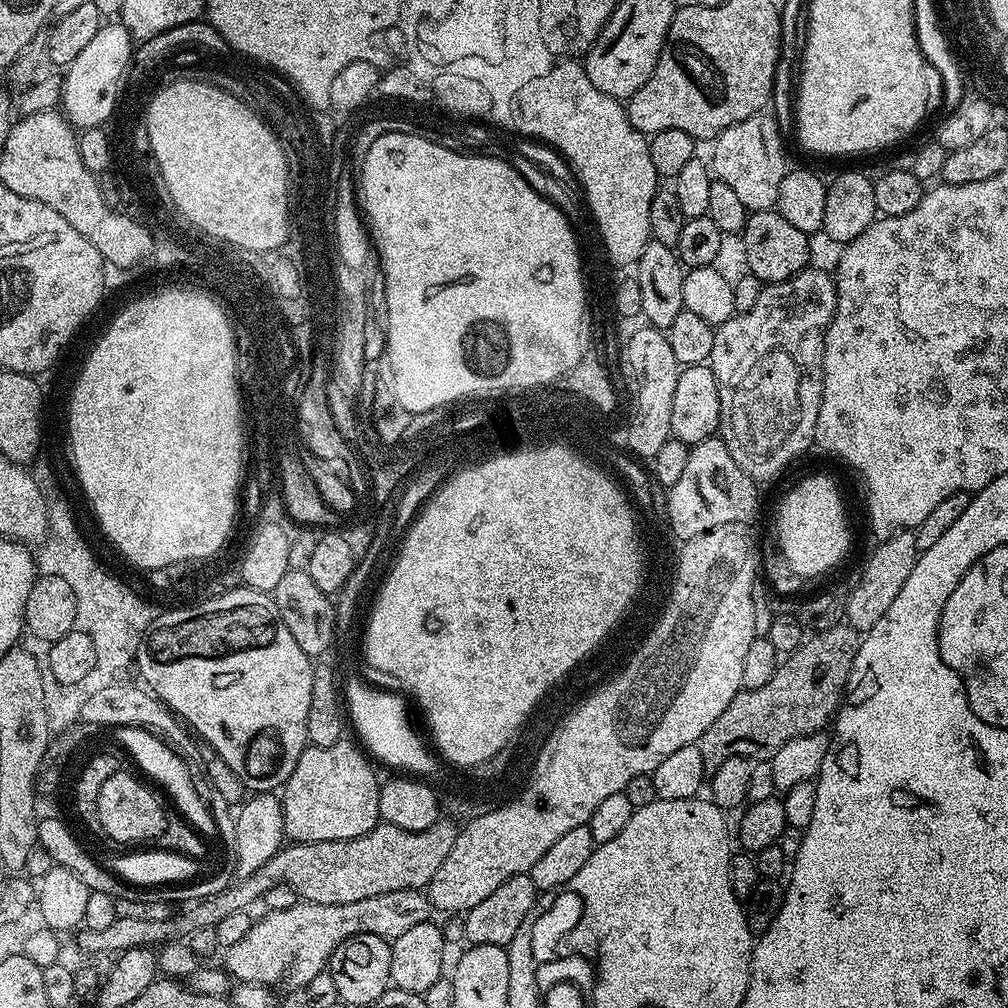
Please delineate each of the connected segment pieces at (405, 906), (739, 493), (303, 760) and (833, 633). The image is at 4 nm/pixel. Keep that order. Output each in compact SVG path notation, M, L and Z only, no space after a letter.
M407 888L406 890L390 890L390 894L378 894L374 898L361 898L359 902L346 902L345 904L309 904L297 902L286 910L277 912L265 911L264 917L257 919L252 925L250 934L242 938L242 942L234 942L234 946L226 949L228 956L222 961L233 981L242 984L267 984L277 986L284 980L288 972L288 980L296 987L303 989L305 984L314 978L314 974L325 971L326 965L331 961L334 950L348 936L358 934L374 934L386 941L397 940L406 934L413 926L429 923L434 909L428 901L427 891L419 888Z
M719 435L706 438L689 447L686 471L672 488L667 489L667 527L683 536L692 536L693 533L707 533L727 524L747 525L748 520L755 518L756 507L760 504L756 488L757 481L751 480L742 466L730 458L730 450Z
M341 742L321 748L309 746L298 758L298 766L294 766L290 778L282 786L284 835L289 841L313 844L319 840L349 840L366 834L381 823L378 810L381 781L376 780L375 770L368 765L369 757L359 747L356 749L348 743Z
M847 622L809 635L800 649L777 667L774 678L770 678L766 686L741 690L698 741L705 773L711 774L726 762L726 758L735 756L747 756L753 762L768 760L782 750L786 742L827 729L845 699L861 639L861 633Z

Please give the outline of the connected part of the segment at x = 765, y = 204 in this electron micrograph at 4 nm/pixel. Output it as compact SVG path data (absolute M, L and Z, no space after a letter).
M757 114L730 126L711 145L710 171L713 177L731 186L749 213L775 209L778 186L782 186L786 171L783 139L785 137L771 115Z

